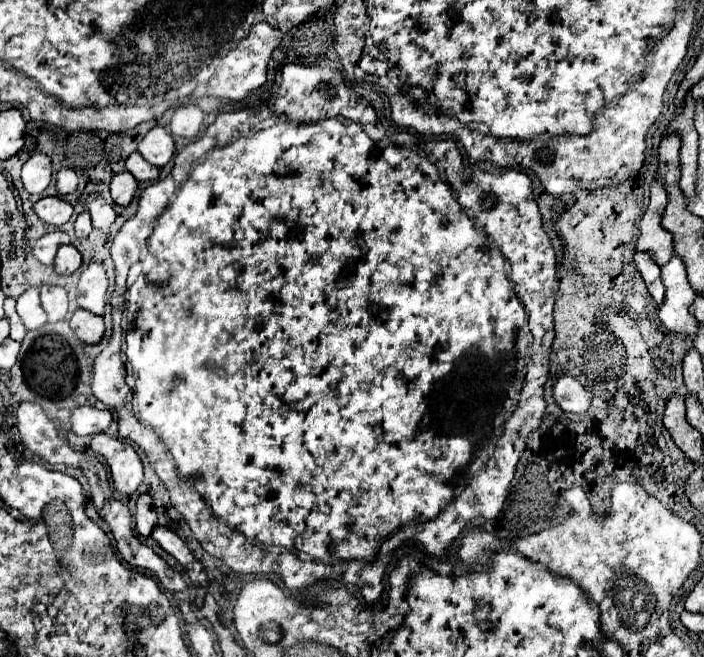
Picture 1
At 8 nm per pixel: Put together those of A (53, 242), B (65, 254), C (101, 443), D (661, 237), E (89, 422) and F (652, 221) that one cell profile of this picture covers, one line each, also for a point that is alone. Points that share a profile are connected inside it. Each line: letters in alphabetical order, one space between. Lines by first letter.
A
B
C
D F
E

